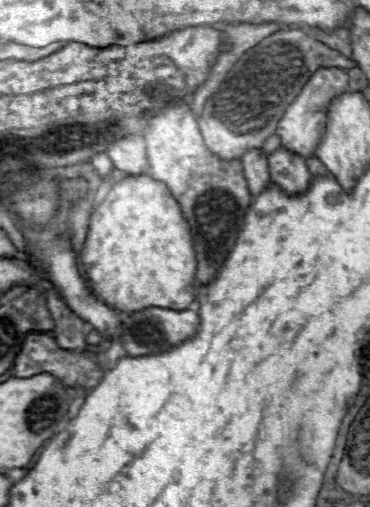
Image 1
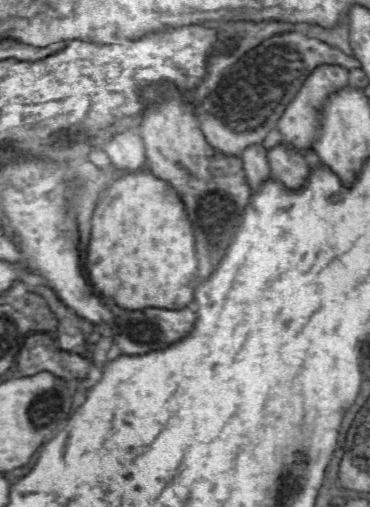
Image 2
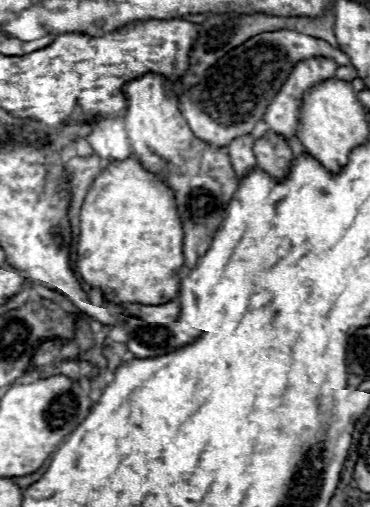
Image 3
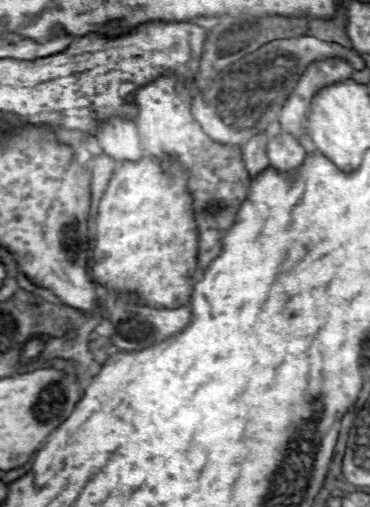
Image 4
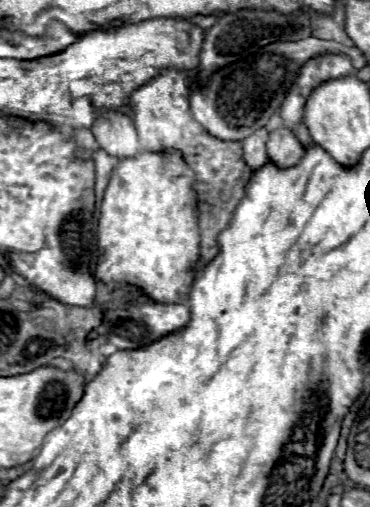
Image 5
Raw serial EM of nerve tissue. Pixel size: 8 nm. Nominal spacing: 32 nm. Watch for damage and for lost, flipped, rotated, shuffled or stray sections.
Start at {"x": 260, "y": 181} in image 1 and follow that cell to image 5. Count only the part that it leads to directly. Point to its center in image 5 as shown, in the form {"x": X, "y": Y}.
{"x": 255, "y": 148}

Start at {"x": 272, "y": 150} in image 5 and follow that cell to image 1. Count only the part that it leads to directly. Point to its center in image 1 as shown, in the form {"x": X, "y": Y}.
{"x": 289, "y": 171}

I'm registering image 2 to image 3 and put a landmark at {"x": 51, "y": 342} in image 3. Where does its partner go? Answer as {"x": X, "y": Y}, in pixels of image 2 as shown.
{"x": 37, "y": 337}

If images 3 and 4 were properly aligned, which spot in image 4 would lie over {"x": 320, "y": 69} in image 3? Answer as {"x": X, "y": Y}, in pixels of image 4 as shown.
{"x": 334, "y": 74}

